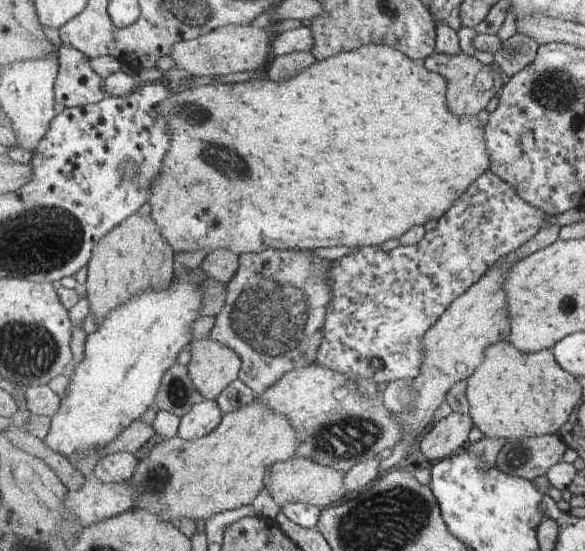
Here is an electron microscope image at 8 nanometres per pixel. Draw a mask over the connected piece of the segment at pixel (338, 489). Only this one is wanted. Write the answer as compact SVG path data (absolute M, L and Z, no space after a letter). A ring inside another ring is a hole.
M294 457L284 462L277 462L272 467L267 484L280 507L298 501L313 504L315 507L323 509L339 503L337 500L347 495L349 489L346 486L346 475L334 467L317 463L308 457Z

